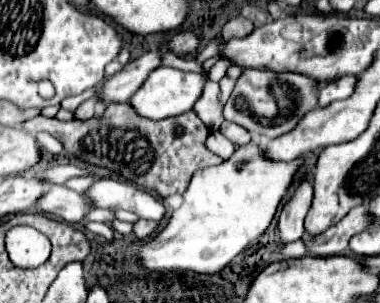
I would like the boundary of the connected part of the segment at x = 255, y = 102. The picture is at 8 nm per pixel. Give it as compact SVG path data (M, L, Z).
M243 69L237 85L225 103L225 119L239 123L251 135L261 135L265 139L275 139L289 133L299 119L317 107L319 83L299 73L277 73L265 69Z

